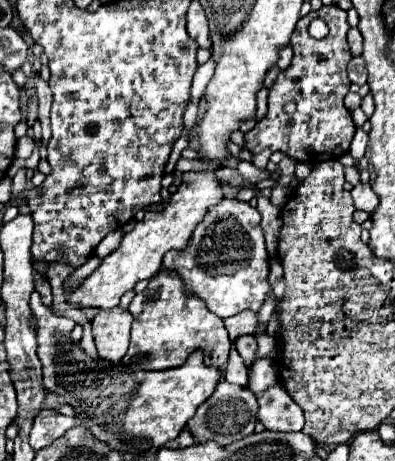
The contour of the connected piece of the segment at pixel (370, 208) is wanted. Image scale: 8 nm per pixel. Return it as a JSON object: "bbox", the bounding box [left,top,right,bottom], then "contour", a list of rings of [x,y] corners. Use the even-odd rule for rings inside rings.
{"bbox":[351,184,379,214],"contour":[[[357,184],[351,190],[351,196],[353,196],[357,210],[363,210],[363,212],[369,212],[369,214],[373,214],[377,210],[379,200],[377,200],[377,194],[371,190],[369,184]]]}

